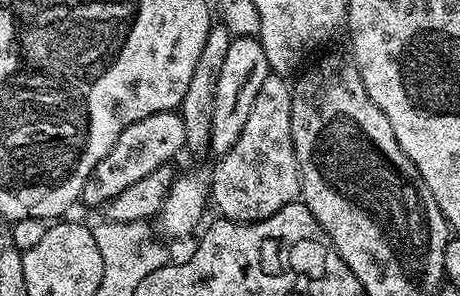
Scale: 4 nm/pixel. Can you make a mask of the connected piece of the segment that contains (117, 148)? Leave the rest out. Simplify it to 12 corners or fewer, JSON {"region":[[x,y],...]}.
{"region":[[179,110],[122,129],[79,202],[103,208],[185,150]]}

